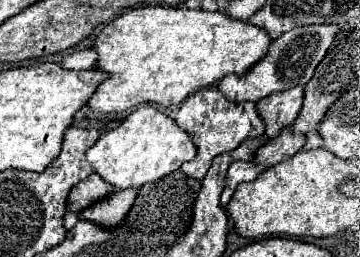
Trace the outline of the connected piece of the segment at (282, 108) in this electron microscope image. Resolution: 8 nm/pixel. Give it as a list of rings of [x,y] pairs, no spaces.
[[[294,86],[290,90],[278,92],[278,94],[270,94],[264,100],[260,100],[258,106],[258,116],[262,116],[262,122],[266,126],[266,136],[278,136],[278,132],[284,126],[290,126],[300,108],[302,108],[302,96],[304,96],[304,88],[302,86]]]

